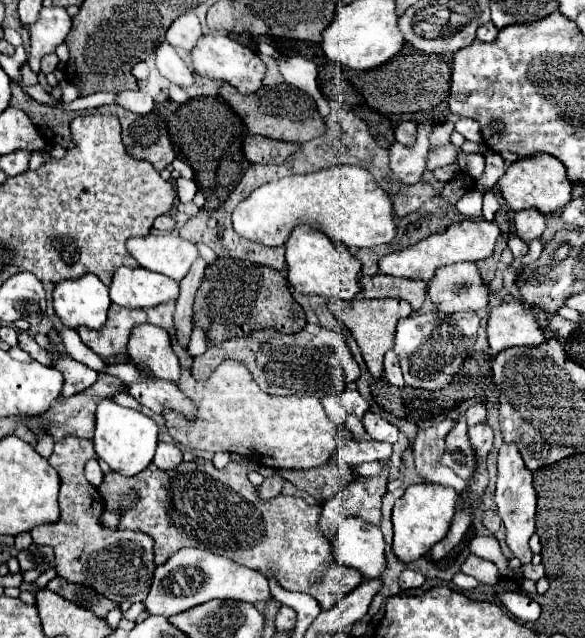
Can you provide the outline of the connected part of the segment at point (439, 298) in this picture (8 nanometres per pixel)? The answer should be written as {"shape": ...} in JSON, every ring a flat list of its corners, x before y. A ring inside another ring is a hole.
{"shape":[[472,262,448,264,436,270,436,276,428,282,428,294,442,312,484,310,490,300,490,290]]}

